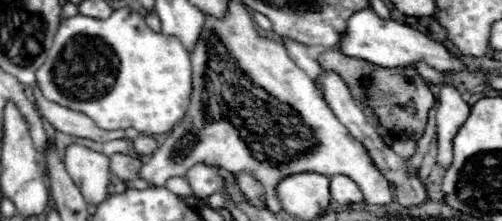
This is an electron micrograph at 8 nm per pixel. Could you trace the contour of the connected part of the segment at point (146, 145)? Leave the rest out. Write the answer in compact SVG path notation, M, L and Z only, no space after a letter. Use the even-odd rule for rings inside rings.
M138 136L134 140L134 150L138 156L150 156L158 148L154 136Z

